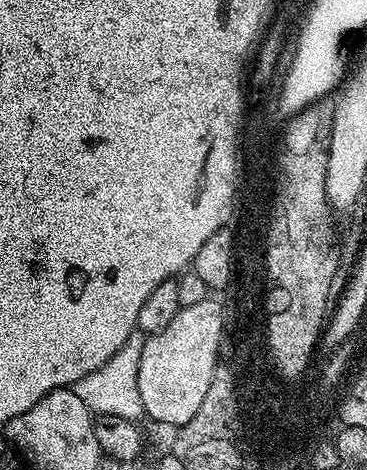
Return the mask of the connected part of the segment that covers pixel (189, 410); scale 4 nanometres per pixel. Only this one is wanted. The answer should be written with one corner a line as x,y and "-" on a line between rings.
208,297
198,304
182,307
177,316
166,327
146,338
142,356
139,360
138,389
142,398
144,414
157,423
170,423
173,429
178,429
191,421
198,413
198,404
206,396
206,387
211,384
211,375
215,373
216,359
220,356
222,338
226,334
227,326
224,306
220,307
213,297

